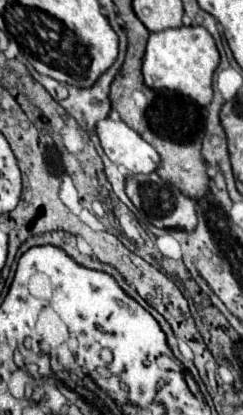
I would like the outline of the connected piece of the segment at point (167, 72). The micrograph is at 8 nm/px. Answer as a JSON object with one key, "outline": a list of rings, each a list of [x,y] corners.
{"outline":[[[180,26],[160,32],[150,32],[142,58],[142,78],[152,90],[170,90],[192,98],[198,106],[212,100],[212,74],[220,62],[214,38],[202,26]]]}

